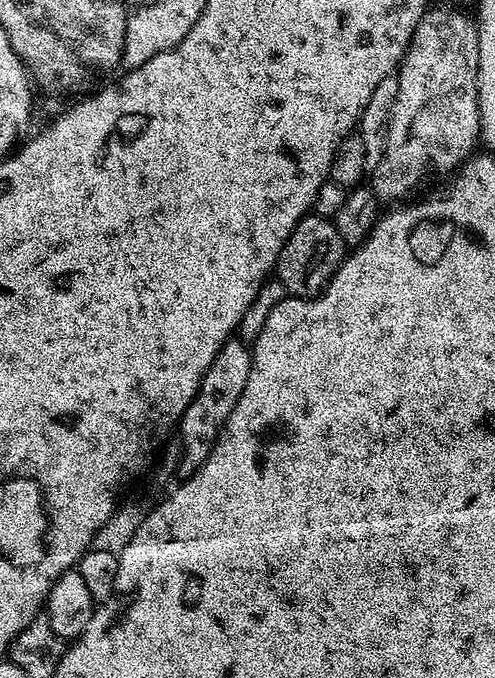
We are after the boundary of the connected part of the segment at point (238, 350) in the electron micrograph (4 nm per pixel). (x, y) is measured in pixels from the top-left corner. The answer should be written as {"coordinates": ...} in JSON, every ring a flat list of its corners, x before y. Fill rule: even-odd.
{"coordinates":[[233,338,225,342,222,350,218,350,214,362,210,362,210,370,206,370,206,374,198,386,198,394,194,394,190,406,186,406,186,410,180,415,178,425,178,433,180,432,178,472,181,472,181,477,192,476,204,465,206,458,210,458,210,450,216,445,216,439,219,438,220,431,224,428,224,423,228,421,228,415,234,410,234,406,238,406,238,398,242,398,242,390,246,390,246,378,250,378,251,365,252,349,240,338]]}

